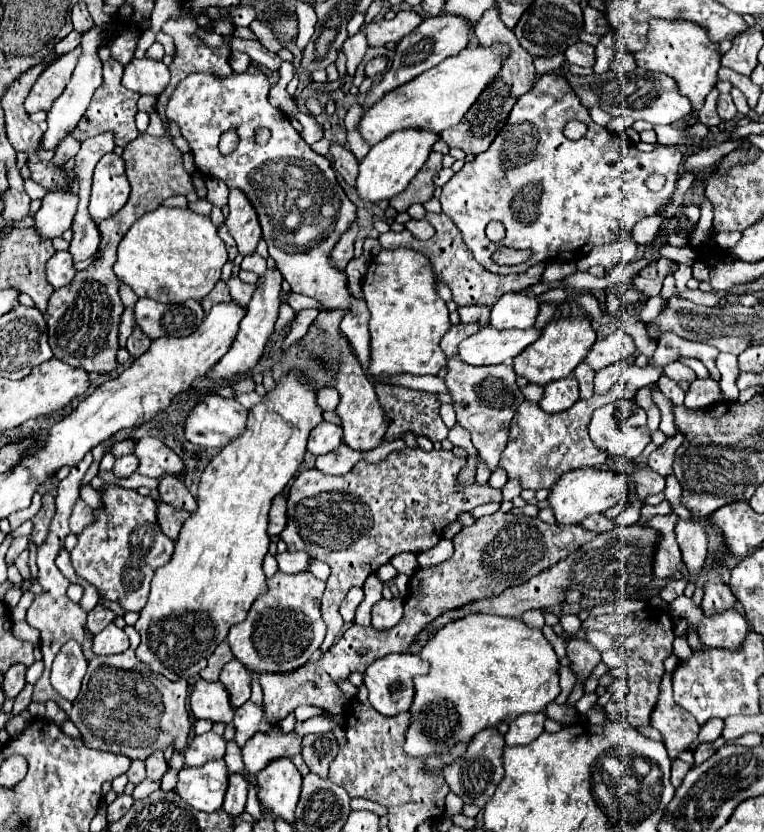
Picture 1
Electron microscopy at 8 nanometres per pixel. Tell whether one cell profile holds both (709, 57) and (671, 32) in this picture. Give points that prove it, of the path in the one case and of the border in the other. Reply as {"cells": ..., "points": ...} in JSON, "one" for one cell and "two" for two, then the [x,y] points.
{"cells":"one","points":[[694,38]]}

